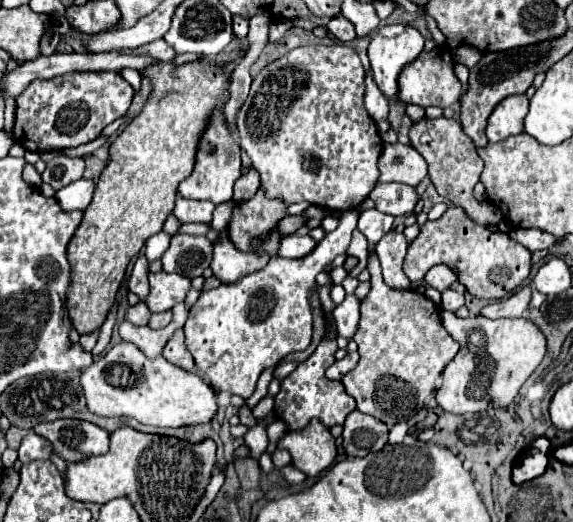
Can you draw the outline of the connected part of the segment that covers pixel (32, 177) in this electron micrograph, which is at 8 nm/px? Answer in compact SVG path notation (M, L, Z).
M26 163L26 165L24 165L24 173L22 173L22 177L24 177L24 181L26 181L28 185L34 185L34 187L40 187L40 185L42 185L40 173L36 171L36 167L34 167L32 163Z

